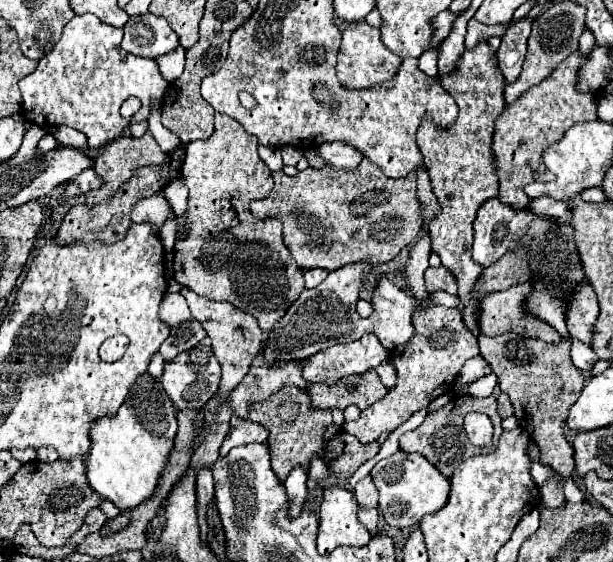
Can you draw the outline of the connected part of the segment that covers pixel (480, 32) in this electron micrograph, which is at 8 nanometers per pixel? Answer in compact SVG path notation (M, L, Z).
M471 19L471 21L467 23L467 39L465 39L465 45L467 45L467 47L473 47L473 45L477 45L479 41L491 39L493 35L503 35L505 31L507 31L507 25L487 27L487 25L481 25L481 23L477 23L475 19Z

